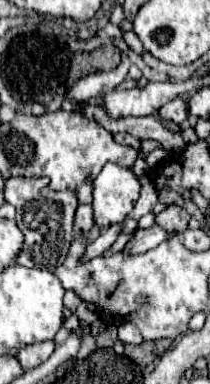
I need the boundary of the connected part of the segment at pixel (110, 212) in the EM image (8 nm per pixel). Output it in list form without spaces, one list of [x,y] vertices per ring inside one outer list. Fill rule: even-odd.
[[[106,163],[94,179],[94,223],[106,229],[126,219],[140,195],[138,177],[130,169],[120,169],[116,163]]]

